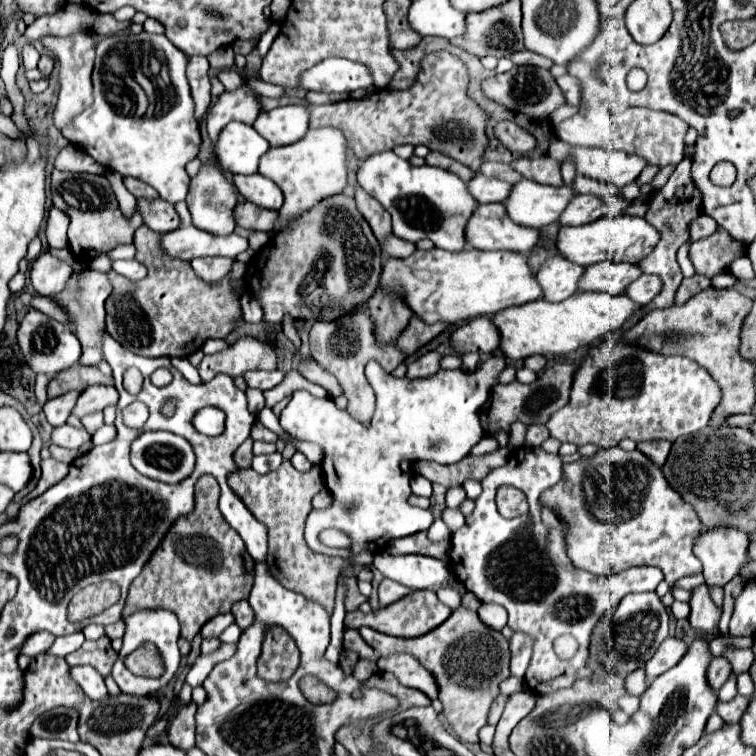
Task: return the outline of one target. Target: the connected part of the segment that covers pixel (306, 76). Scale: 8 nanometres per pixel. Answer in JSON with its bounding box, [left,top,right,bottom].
[301,58,373,92]

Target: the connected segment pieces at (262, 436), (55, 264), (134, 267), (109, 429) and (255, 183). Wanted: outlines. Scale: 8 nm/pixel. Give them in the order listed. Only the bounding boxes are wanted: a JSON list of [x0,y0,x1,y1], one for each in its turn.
[[251,422,277,442],[31,252,73,296],[113,260,147,280],[91,424,117,446],[233,174,283,210]]

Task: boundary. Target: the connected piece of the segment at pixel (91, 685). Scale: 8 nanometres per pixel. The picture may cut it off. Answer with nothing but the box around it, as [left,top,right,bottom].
[71,666,107,700]

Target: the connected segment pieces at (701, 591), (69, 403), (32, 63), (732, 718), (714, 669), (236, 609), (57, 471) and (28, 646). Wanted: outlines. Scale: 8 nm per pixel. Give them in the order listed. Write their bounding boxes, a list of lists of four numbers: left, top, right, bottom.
[[689,584,721,634],[43,392,79,426],[21,44,39,70],[717,696,749,722],[707,656,731,690],[231,600,253,630],[25,458,69,502],[20,632,55,658]]

